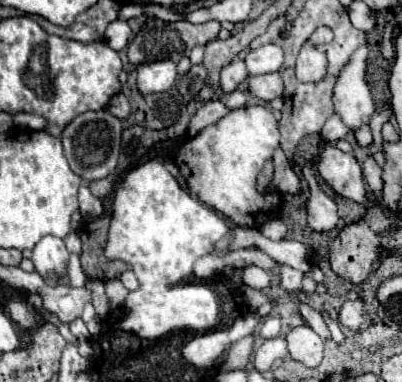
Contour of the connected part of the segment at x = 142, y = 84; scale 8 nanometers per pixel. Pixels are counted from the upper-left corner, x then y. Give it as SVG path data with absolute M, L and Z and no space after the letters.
M156 61L140 65L136 77L138 93L140 95L152 95L152 93L164 93L168 91L176 81L176 63L172 61Z

